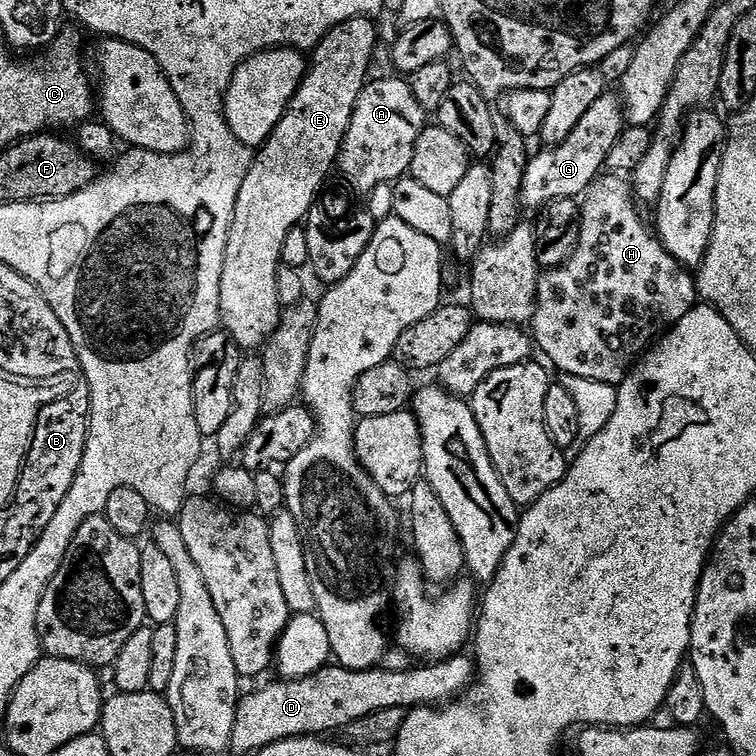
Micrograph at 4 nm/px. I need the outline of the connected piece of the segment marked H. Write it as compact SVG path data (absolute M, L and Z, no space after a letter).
M604 174L596 179L588 187L587 192L582 197L582 211L580 213L580 237L578 246L574 254L562 266L549 268L541 271L540 281L536 287L536 313L533 314L530 321L530 332L534 337L534 344L537 349L540 348L548 355L547 363L553 369L557 368L557 373L566 376L577 376L578 378L594 378L594 382L606 382L607 384L619 385L629 372L632 371L637 360L652 347L654 341L663 336L668 329L672 328L698 303L698 293L696 291L696 281L693 273L684 265L679 264L667 250L662 246L659 235L644 221L644 216L640 213L641 205L638 203L638 197L629 181L620 174Z

